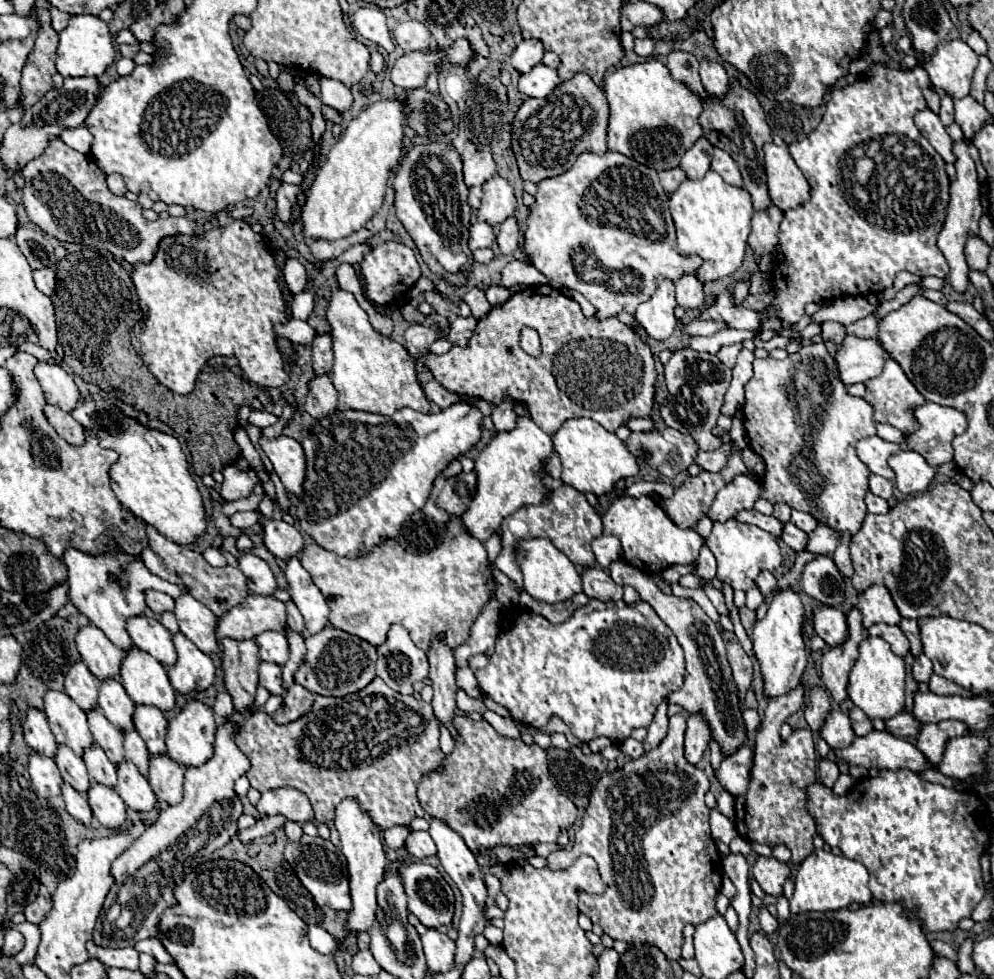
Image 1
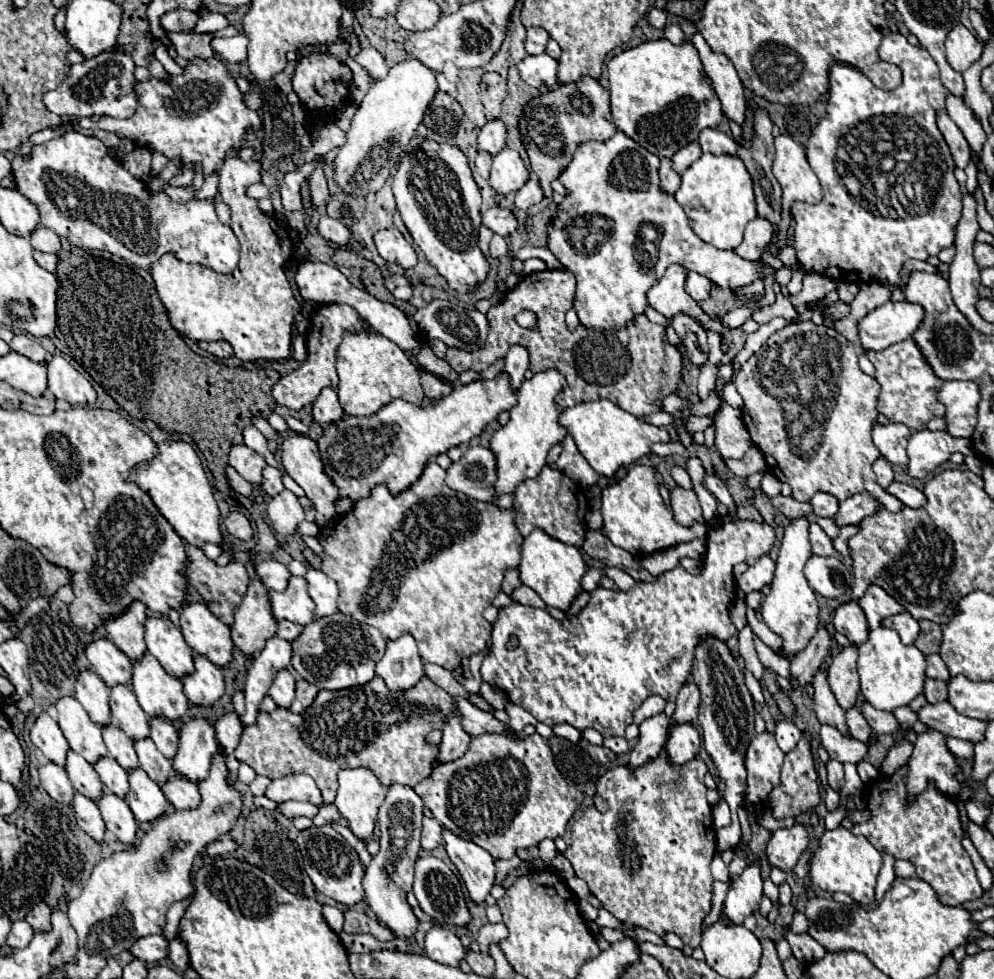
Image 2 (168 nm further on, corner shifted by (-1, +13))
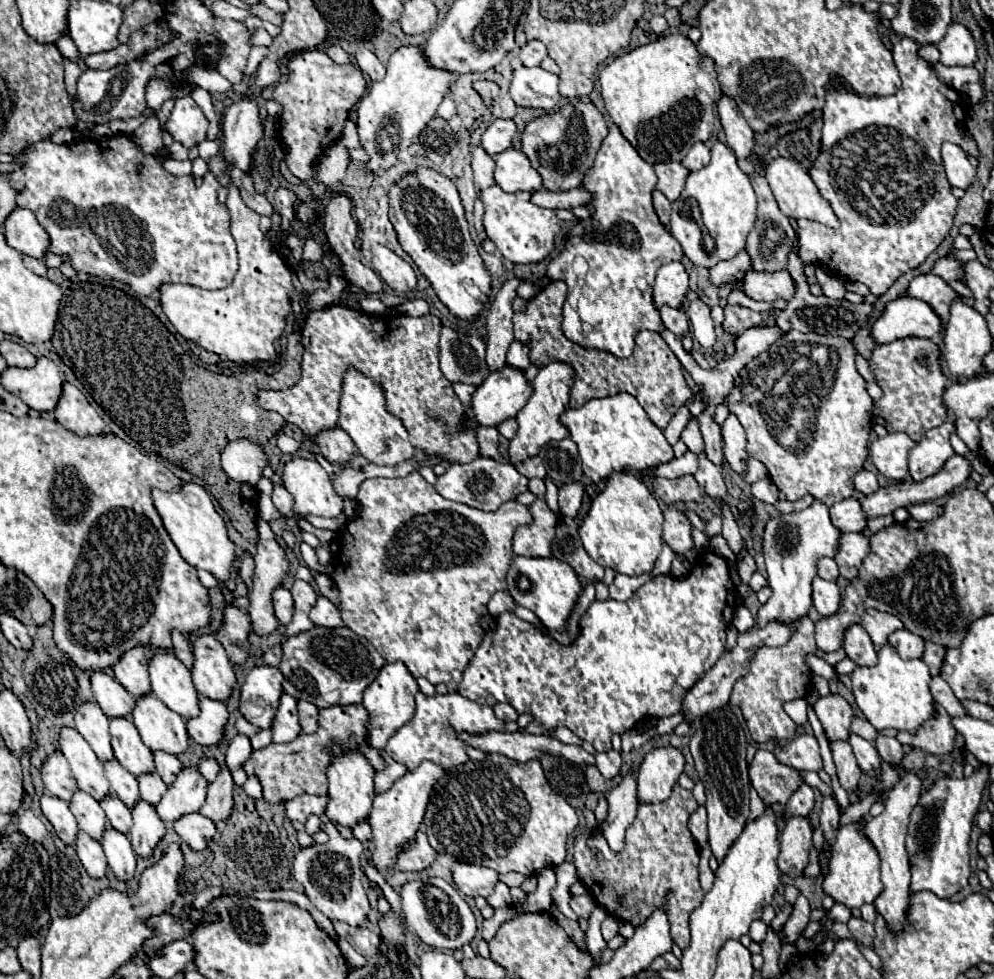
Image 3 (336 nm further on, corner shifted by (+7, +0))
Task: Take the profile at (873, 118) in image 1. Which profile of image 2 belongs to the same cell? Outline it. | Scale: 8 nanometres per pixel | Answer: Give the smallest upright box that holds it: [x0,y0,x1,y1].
[791,33,961,285]

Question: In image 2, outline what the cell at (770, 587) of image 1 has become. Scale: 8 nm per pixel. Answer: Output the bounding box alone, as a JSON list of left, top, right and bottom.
[737,555,775,593]

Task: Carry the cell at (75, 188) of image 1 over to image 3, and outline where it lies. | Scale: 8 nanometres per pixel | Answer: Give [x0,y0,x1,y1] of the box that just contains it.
[9,136,237,296]

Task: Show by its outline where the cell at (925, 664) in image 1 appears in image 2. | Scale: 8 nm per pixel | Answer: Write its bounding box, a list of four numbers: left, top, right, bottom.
[925,653,949,681]

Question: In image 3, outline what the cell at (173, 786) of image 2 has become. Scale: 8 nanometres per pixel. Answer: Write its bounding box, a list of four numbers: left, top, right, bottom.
[173,814,217,852]

